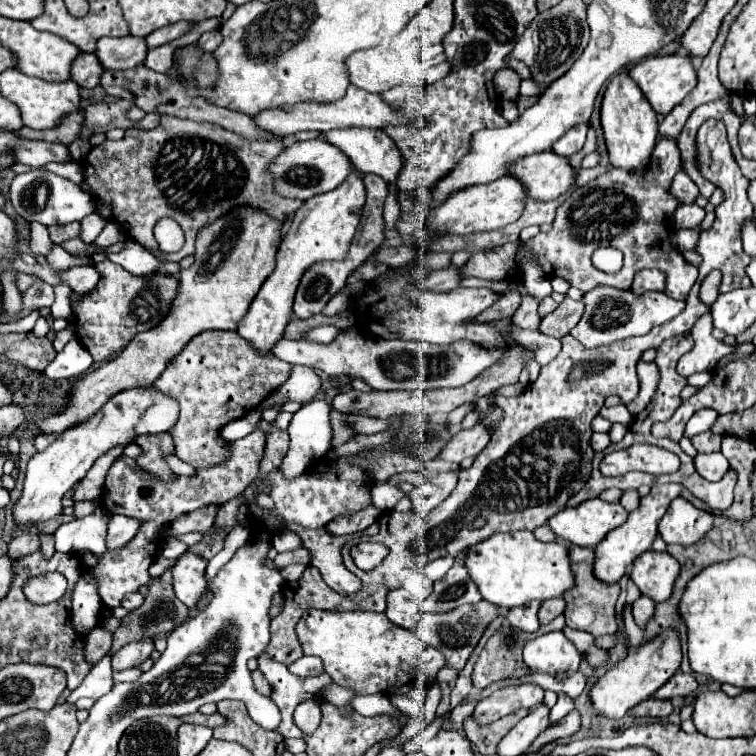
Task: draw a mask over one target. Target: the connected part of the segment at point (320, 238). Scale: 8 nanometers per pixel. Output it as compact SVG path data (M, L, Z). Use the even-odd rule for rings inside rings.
M352 170L338 188L306 200L304 206L296 212L292 226L276 254L274 272L264 280L260 292L254 296L246 316L240 320L236 330L238 336L242 336L260 354L272 354L274 344L282 340L284 328L292 318L292 302L302 274L320 260L342 260L348 254L350 242L360 224L364 200L364 182L356 170Z

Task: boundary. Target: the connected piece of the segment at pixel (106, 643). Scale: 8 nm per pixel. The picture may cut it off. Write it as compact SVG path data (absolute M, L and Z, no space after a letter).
M96 626L88 636L86 636L86 660L92 664L100 662L112 648L112 632Z

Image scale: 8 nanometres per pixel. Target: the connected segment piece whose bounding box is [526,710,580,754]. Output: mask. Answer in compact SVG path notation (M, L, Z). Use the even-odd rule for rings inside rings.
M574 710L568 716L564 716L558 724L552 724L544 732L540 732L540 736L534 740L534 744L528 748L526 754L538 752L542 746L546 746L546 744L550 744L550 742L554 742L558 738L570 738L578 730L580 730L580 714L578 714L578 710Z

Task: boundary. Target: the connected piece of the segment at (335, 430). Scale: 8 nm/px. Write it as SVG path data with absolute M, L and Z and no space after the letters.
M334 410L330 414L330 422L332 422L332 442L330 444L332 444L332 448L336 448L336 446L348 442L350 438L354 438L354 432L350 428L346 428L346 424L342 424L342 416L344 414L334 412Z

